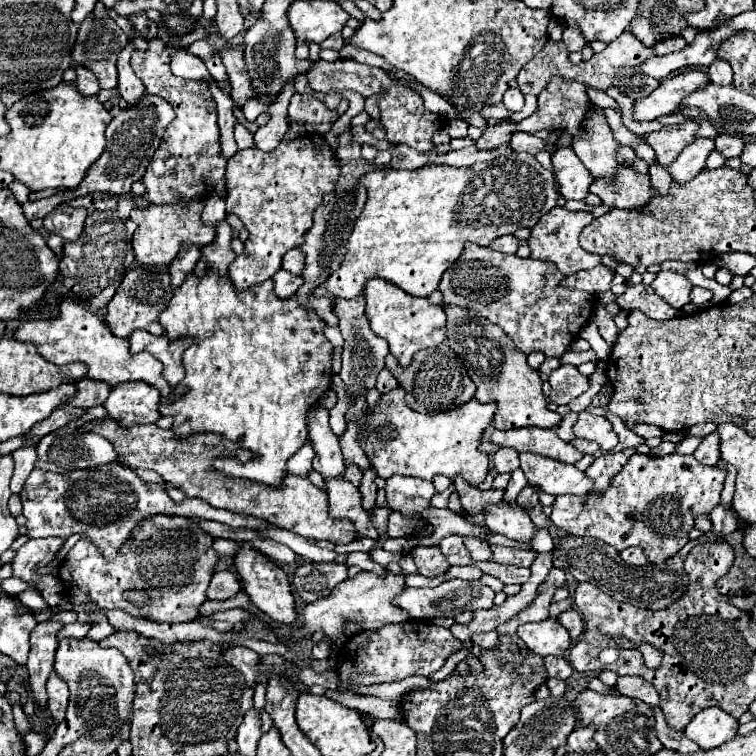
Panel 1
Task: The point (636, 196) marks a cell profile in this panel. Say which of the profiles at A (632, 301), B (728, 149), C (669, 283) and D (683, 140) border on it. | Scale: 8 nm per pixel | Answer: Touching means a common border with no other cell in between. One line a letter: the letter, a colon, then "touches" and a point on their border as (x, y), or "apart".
A: apart
B: apart
C: apart
D: apart

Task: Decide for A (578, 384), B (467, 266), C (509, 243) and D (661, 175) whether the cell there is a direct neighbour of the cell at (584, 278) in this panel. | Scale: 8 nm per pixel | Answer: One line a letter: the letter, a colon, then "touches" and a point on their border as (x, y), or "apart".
A: apart
B: touches (576, 288)
C: apart
D: apart

